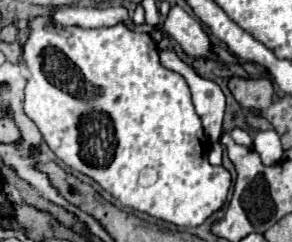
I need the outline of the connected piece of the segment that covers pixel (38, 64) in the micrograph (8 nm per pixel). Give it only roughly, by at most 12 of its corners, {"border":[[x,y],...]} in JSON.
{"border":[[30,20],[24,112],[124,206],[222,210],[148,34]]}

